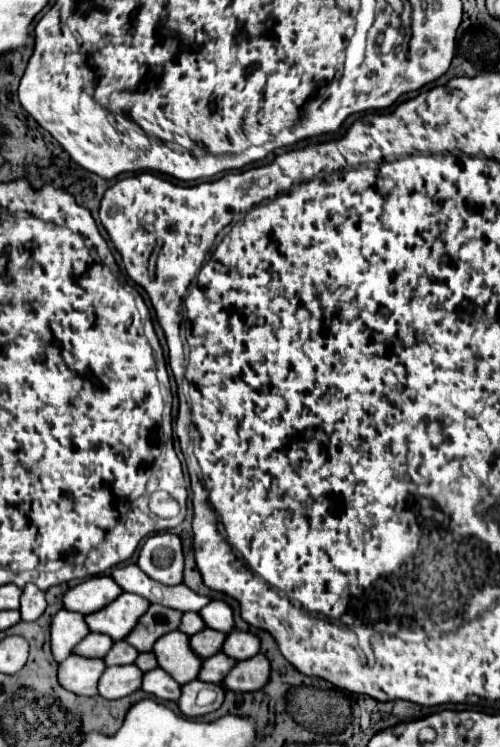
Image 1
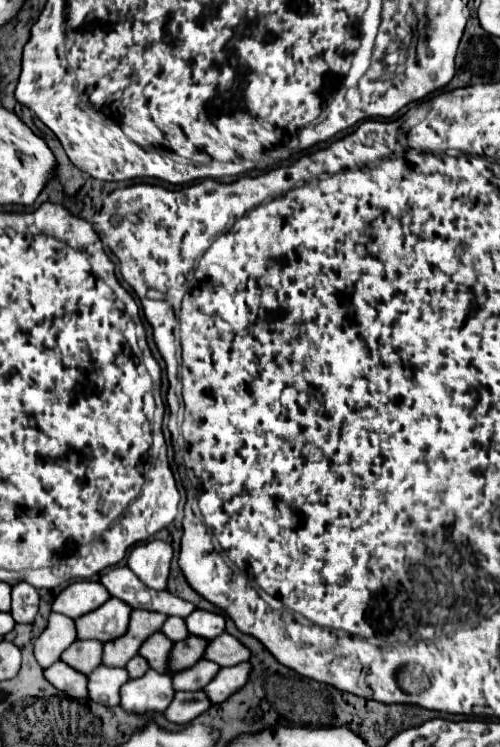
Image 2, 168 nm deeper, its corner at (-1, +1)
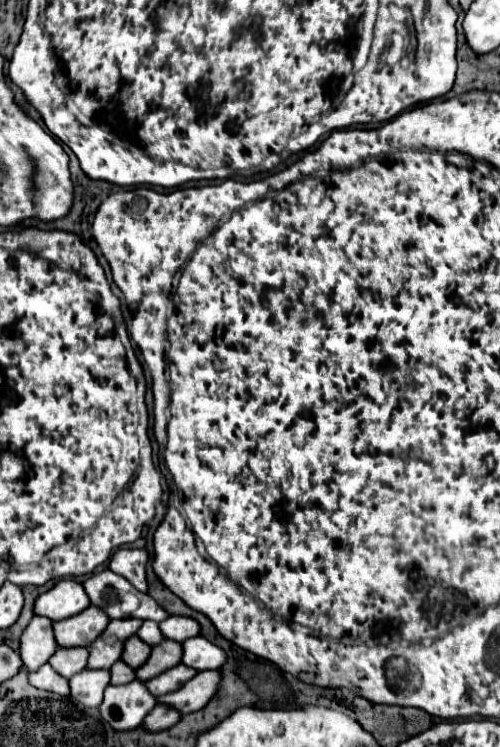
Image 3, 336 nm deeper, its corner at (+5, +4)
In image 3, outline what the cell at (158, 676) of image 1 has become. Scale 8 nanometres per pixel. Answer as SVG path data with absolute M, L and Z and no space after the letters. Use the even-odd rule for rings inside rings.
M142 681L130 685L108 685L104 701L100 703L102 719L116 731L136 729L142 719L154 709L156 697L144 687Z

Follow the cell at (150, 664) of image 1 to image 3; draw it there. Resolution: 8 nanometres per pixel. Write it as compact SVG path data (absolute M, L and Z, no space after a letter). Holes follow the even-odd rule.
M118 661L110 667L110 685L126 685L134 681L134 669L128 669L124 661Z

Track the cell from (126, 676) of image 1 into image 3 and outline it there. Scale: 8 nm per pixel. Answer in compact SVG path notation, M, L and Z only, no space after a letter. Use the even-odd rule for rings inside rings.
M84 669L70 679L70 697L86 707L98 707L102 703L102 693L110 683L108 671Z

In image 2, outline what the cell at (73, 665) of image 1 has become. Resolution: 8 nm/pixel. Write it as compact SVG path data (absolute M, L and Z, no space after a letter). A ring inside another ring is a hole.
M58 660L50 668L46 668L44 676L50 684L54 684L56 688L60 688L62 692L66 692L72 698L86 698L88 696L88 678L82 672L72 670L62 660Z

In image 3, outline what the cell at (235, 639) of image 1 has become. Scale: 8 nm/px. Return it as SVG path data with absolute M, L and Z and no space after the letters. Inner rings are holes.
M200 635L186 639L182 643L182 663L186 667L208 671L208 669L218 669L222 661L226 661L226 653Z

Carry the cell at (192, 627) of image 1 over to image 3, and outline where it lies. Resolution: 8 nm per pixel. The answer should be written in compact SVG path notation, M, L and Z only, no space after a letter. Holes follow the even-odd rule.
M144 621L142 627L136 631L136 635L138 635L144 643L148 643L150 647L152 647L152 645L158 645L158 641L164 639L162 633L158 633L158 623L154 623L154 621Z

